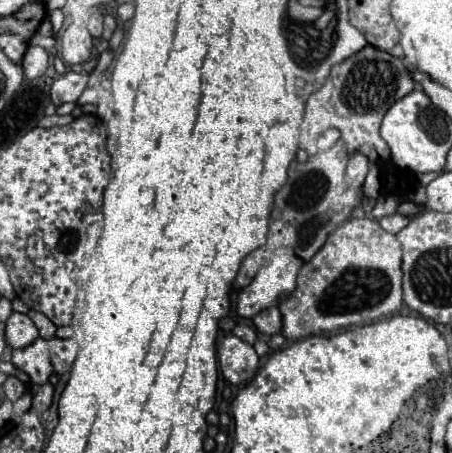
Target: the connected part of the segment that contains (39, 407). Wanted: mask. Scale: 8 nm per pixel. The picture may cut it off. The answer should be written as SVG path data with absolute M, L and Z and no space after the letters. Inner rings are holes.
M45 383L41 387L35 387L35 393L33 393L33 405L31 405L31 411L41 415L53 401L53 385L51 383Z

